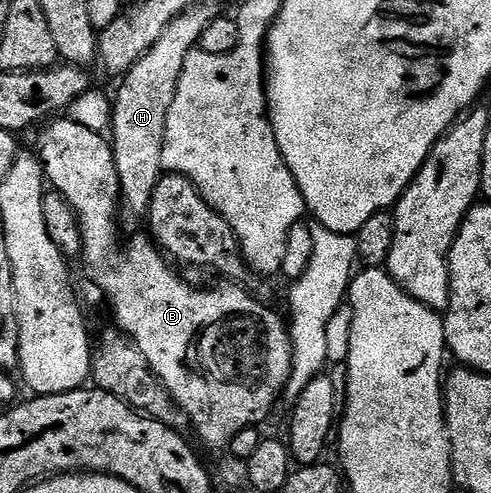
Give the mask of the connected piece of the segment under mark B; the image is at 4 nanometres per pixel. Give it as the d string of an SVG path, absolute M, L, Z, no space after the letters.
M60 117L60 122L52 121L47 131L43 134L43 154L41 153L41 161L43 164L43 173L46 181L51 182L54 189L61 196L65 196L69 200L73 209L79 217L79 227L83 233L83 253L82 261L87 261L87 266L91 269L91 278L99 285L101 293L107 297L107 302L111 305L111 310L115 313L115 318L119 321L118 329L135 345L141 352L141 356L145 356L145 360L150 364L151 370L158 376L159 381L173 396L176 404L187 413L187 421L193 427L195 426L195 434L208 446L211 450L226 451L230 447L233 436L237 436L237 432L241 432L250 426L258 427L259 422L263 422L271 414L271 409L275 406L275 401L279 397L284 397L287 382L291 379L291 365L294 362L294 350L291 347L291 331L288 323L275 310L270 310L263 302L258 302L249 291L243 287L243 284L236 284L231 280L220 281L220 286L215 286L212 290L198 290L195 286L190 286L181 275L180 271L161 253L158 245L150 237L135 238L128 244L127 250L119 247L119 214L121 218L121 195L119 193L119 173L117 172L117 164L115 163L115 151L112 143L106 137L102 138L98 129L92 128L86 121L70 122L69 119Z

